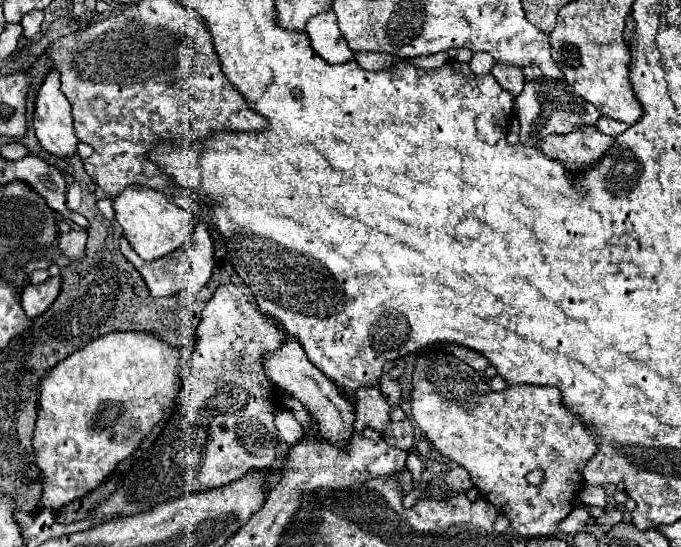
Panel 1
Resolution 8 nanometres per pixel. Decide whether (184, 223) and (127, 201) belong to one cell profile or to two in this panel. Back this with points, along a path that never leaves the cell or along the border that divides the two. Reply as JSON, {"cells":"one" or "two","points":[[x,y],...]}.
{"cells":"one","points":[[154,214],[141,200]]}

